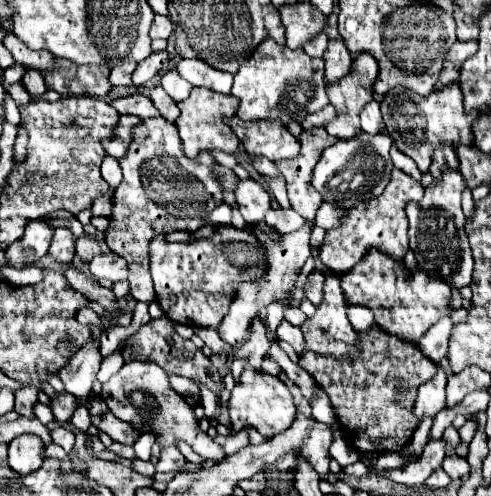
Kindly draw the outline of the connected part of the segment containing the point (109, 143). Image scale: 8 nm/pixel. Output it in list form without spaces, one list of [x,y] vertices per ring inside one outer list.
[[[120,114],[117,127],[114,128],[114,135],[110,140],[102,140],[102,146],[106,150],[106,154],[114,156],[114,158],[120,158],[124,156],[124,152],[128,150],[132,138],[130,138],[130,132],[132,128],[138,125],[141,119],[137,116],[130,114]]]

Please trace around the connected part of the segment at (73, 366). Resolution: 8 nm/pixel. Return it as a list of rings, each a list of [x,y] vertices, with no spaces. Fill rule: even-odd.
[[[90,336],[90,340],[72,356],[72,360],[58,370],[58,378],[64,382],[64,388],[68,394],[88,400],[92,394],[92,382],[100,370],[102,354],[100,354],[100,342]]]

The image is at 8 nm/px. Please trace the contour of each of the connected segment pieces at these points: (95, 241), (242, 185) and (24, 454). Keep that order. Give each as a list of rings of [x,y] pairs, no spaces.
[[[82,234],[82,236],[76,240],[76,254],[78,254],[84,262],[90,262],[94,256],[106,254],[106,252],[108,252],[108,246],[104,244],[104,238],[100,238],[100,236]]]
[[[252,178],[238,180],[234,196],[236,196],[236,204],[246,222],[260,222],[270,208],[268,190],[262,184],[254,182]]]
[[[22,434],[14,438],[8,446],[8,464],[18,474],[32,474],[36,468],[40,468],[44,460],[46,444],[40,436],[34,434]]]

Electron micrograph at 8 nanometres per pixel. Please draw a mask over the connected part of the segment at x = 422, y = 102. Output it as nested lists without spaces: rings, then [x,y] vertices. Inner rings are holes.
[[[448,84],[440,90],[434,90],[430,96],[420,96],[408,88],[392,88],[388,94],[384,94],[380,102],[382,118],[386,124],[388,134],[394,138],[394,144],[398,150],[406,156],[410,156],[420,172],[428,172],[432,164],[432,152],[444,144],[450,142],[454,148],[460,144],[472,144],[472,120],[474,114],[466,112],[462,106],[462,92],[460,86]],[[424,116],[432,116],[430,120],[424,120]]]

